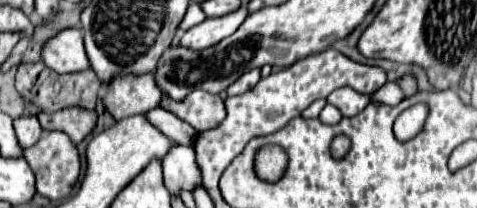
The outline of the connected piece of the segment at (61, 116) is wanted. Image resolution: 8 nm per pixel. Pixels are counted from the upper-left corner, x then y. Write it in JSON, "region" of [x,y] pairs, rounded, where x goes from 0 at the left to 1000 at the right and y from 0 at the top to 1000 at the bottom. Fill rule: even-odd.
{"region":[[[168,514],[126,524],[113,543],[80,543],[75,563],[92,630],[130,630],[155,688],[168,688],[201,601],[201,543]]]}

